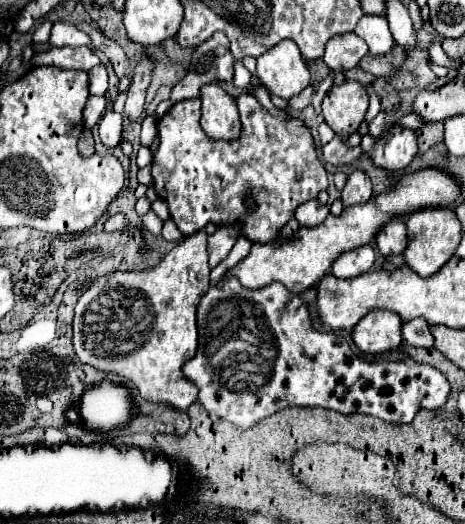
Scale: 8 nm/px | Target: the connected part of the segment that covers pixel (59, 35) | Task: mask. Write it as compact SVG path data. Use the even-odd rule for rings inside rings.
M58 21L52 27L52 35L50 35L50 43L54 45L88 45L90 47L90 37L86 33L82 33L76 25L66 23L66 21Z

